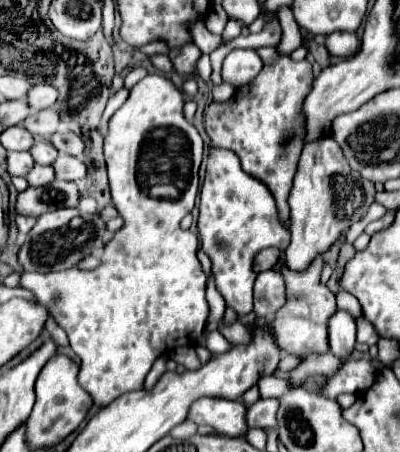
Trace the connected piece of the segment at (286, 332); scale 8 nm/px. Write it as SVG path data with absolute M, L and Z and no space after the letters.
M319 256L307 271L295 273L283 267L283 277L287 283L287 303L283 309L277 311L273 319L273 331L277 335L277 341L283 351L297 353L301 357L307 357L309 353L325 353L329 351L329 333L327 333L327 321L337 309L335 295L321 285L320 277L323 271L323 257Z

